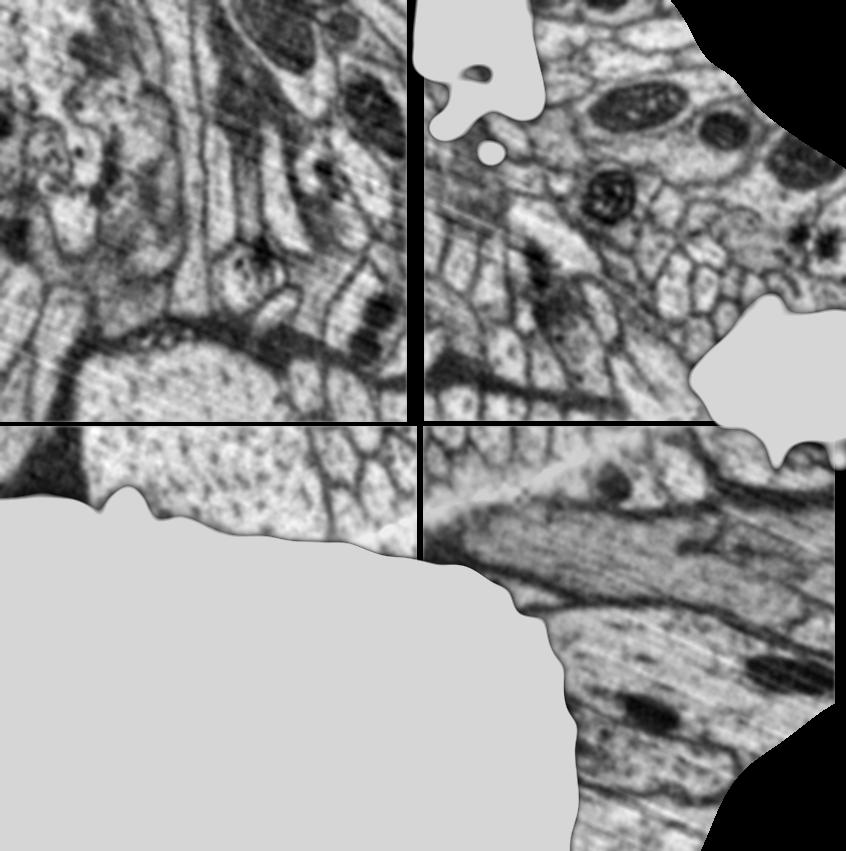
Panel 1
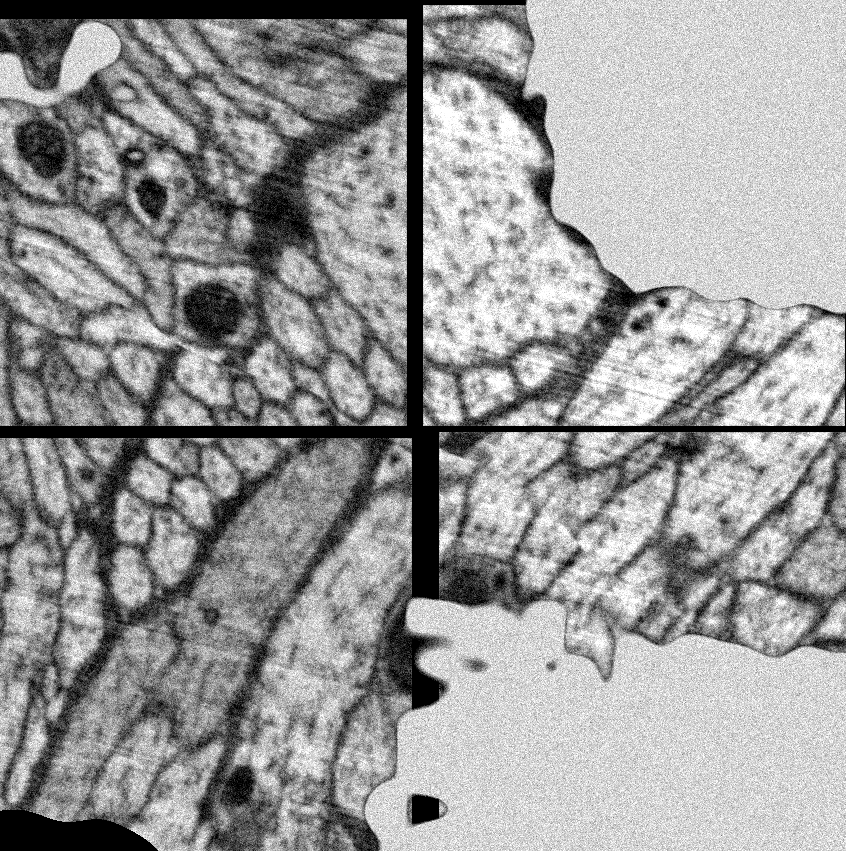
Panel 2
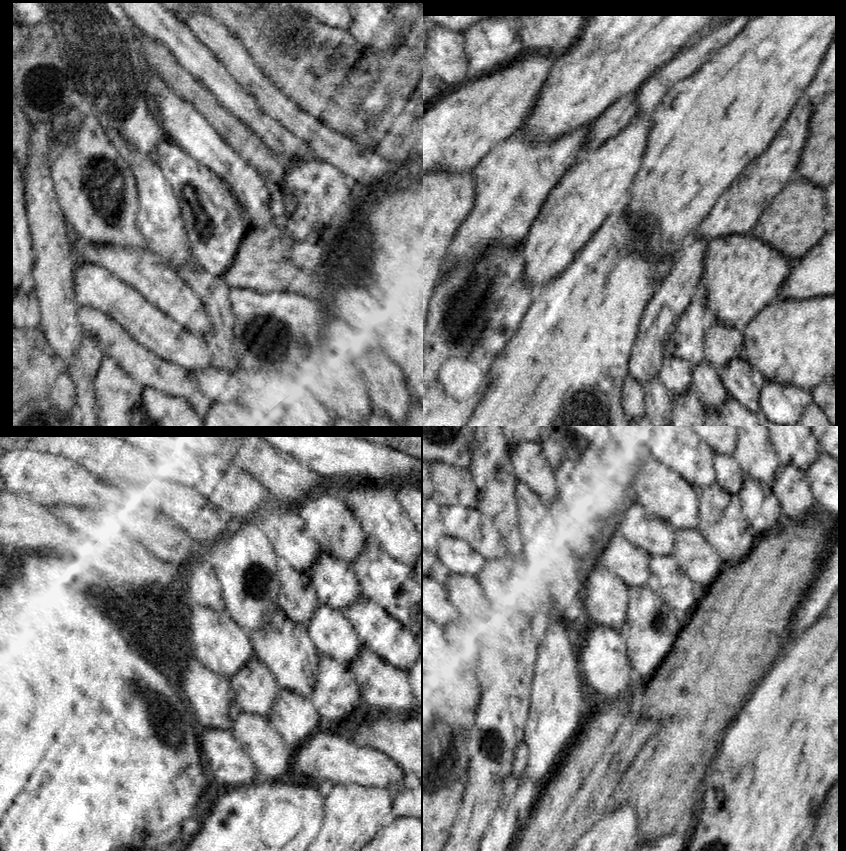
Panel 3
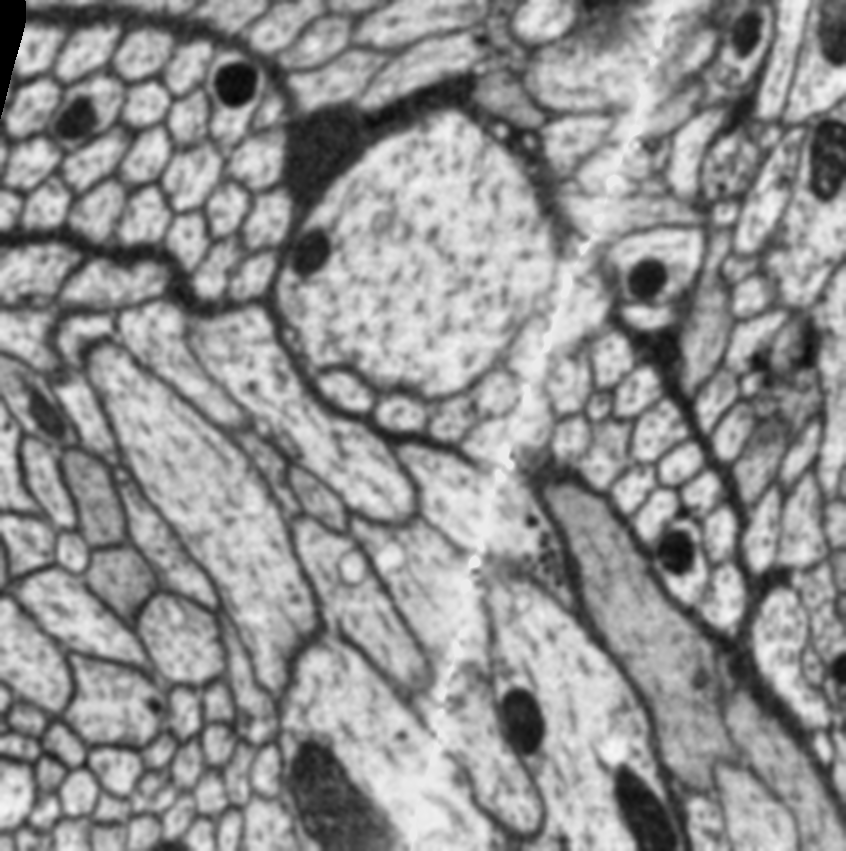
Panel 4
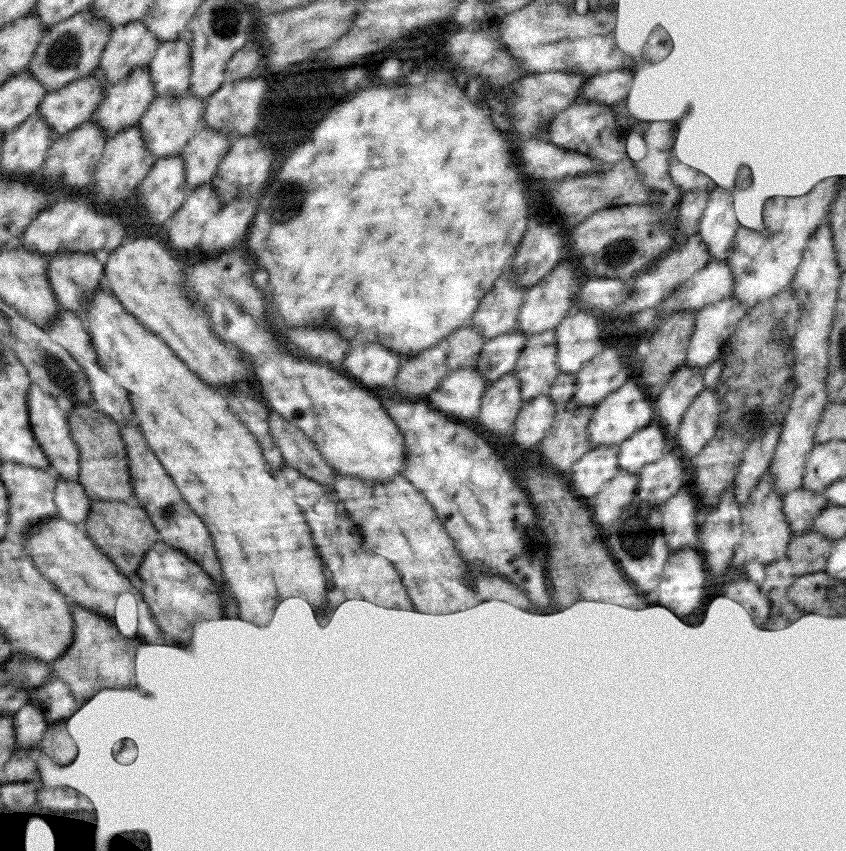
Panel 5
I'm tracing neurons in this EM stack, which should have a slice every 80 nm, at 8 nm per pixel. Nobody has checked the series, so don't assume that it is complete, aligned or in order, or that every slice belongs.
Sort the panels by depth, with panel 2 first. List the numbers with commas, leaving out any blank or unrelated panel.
2, 3, 1, 4, 5

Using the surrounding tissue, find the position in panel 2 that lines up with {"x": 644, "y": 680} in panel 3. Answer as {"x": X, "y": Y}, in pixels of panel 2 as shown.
{"x": 169, "y": 604}

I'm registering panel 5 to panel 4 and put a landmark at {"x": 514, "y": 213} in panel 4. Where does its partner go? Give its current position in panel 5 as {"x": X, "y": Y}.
{"x": 496, "y": 162}

